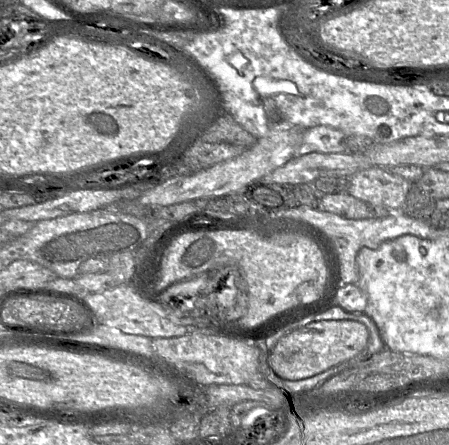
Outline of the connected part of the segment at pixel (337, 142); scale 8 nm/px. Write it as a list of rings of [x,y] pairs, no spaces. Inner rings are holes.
[[[318,125],[308,128],[302,133],[302,143],[296,156],[312,152],[344,153],[346,152],[346,135],[330,126]]]

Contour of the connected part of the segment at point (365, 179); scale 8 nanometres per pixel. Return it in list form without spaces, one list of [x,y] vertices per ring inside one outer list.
[[[369,167],[350,178],[348,193],[366,204],[400,212],[408,192],[408,182],[387,168]]]

